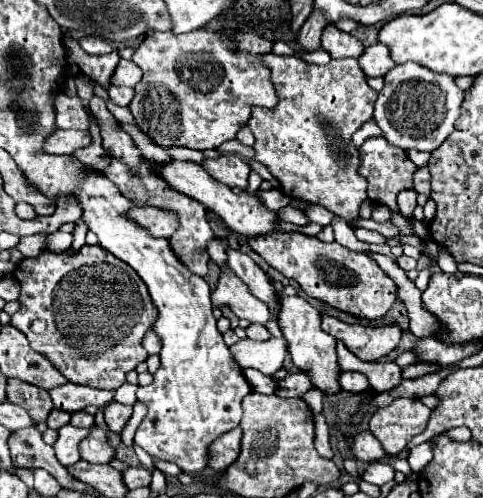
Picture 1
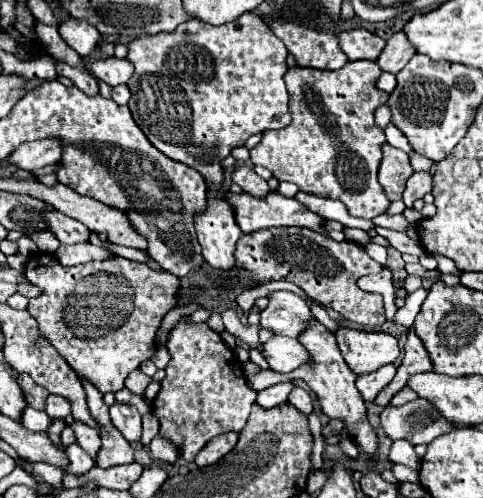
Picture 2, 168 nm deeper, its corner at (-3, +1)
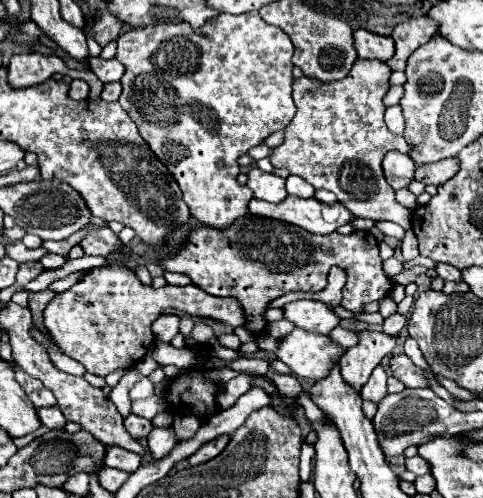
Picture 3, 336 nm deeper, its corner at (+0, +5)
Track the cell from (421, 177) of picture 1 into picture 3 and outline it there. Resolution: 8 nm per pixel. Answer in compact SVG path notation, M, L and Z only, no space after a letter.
M357 60L347 80L335 84L319 84L319 80L307 80L305 76L297 78L293 82L297 114L285 128L285 142L273 148L269 160L275 168L287 168L315 188L331 190L357 218L389 220L409 230L411 212L395 200L395 192L381 170L381 160L389 150L409 152L405 138L391 134L383 122L383 96L389 90L389 76L391 68L387 64Z

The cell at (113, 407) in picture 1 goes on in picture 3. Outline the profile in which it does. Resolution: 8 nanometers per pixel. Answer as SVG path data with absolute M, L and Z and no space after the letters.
M129 414L129 416L125 418L125 428L127 428L127 432L129 432L133 438L141 440L141 438L145 438L145 436L151 432L153 424L151 424L151 420L147 420L147 418Z

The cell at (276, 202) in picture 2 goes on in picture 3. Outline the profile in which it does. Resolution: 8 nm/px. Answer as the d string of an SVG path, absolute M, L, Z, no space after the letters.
M287 196L283 204L271 204L253 198L249 204L249 212L295 224L313 234L331 234L339 226L355 220L355 216L341 202L329 206L319 202L317 198L299 198L299 196Z

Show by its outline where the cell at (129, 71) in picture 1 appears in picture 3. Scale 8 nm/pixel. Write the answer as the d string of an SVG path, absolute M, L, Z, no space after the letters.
M91 58L89 60L89 66L91 66L91 72L95 72L95 76L101 80L101 82L119 82L125 68L121 62L117 62L115 58L113 60L103 60L103 58Z

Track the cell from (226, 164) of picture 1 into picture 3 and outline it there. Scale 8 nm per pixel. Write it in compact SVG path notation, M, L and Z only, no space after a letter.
M257 166L251 168L247 186L255 192L255 198L259 198L259 200L279 204L279 202L283 202L287 198L285 178L279 178L275 174L267 174L267 172L259 170Z

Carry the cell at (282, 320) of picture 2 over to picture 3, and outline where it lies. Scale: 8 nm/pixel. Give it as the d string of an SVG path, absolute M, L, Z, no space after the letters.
M297 300L283 306L283 310L285 310L287 320L295 322L297 328L303 328L309 332L329 334L341 322L341 318L333 312L333 308L323 302Z

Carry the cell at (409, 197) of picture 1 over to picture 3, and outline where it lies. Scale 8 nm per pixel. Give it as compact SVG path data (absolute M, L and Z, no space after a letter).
M447 158L447 160L439 160L435 164L425 164L419 166L415 170L415 180L423 182L423 184L443 184L445 180L451 180L455 174L459 172L459 158Z

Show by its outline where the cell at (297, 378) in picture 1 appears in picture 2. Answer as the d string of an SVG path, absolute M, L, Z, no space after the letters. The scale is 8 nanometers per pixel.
M282 382L282 384L274 384L266 390L260 390L258 392L258 398L256 402L262 406L262 408L272 408L272 406L278 406L282 402L288 400L288 394L292 392L294 384L292 382Z

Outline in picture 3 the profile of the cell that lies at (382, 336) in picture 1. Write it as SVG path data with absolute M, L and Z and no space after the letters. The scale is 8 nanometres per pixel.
M359 332L359 344L349 348L339 362L341 378L359 392L369 380L373 368L391 354L391 348L395 348L393 336L383 332Z

